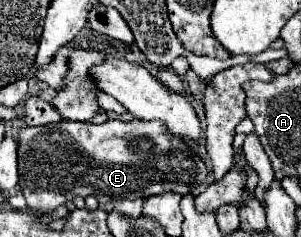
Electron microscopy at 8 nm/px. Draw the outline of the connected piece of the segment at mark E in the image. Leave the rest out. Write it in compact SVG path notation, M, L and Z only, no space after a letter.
M62 121L48 127L22 127L18 129L18 171L20 191L34 213L52 215L60 205L68 205L76 197L94 195L100 205L112 199L144 199L166 191L190 193L206 179L204 161L178 137L172 137L162 121L106 121L102 125Z

